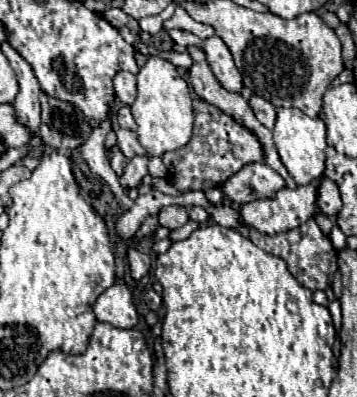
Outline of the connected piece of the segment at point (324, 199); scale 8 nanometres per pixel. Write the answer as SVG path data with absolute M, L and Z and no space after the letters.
M323 178L323 182L317 188L317 206L323 214L327 216L335 216L341 210L341 196L339 196L339 188L333 180Z

